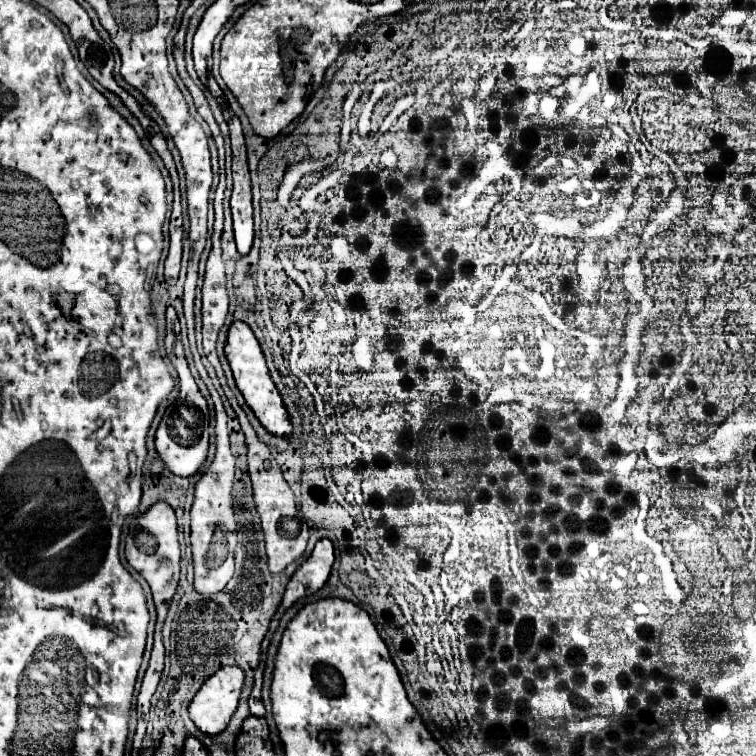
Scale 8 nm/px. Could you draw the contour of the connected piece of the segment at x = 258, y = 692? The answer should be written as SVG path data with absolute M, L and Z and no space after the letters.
M264 664L256 670L256 680L254 680L254 690L250 694L248 706L250 706L250 714L254 714L256 718L264 718L264 704L262 704L262 674L264 674Z

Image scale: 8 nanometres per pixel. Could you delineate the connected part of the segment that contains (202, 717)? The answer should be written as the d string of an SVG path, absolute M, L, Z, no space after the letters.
M226 666L220 668L214 676L210 676L200 692L190 702L190 718L194 724L210 734L216 736L226 728L226 724L232 720L240 694L244 688L244 670L238 666Z

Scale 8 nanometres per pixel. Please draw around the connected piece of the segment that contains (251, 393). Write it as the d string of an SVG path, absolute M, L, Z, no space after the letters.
M236 320L230 330L228 330L228 342L226 342L226 358L230 362L230 368L234 372L234 380L236 380L236 386L238 390L242 392L246 404L252 408L252 412L256 414L256 418L260 420L260 424L274 436L278 438L290 438L292 434L292 420L290 420L290 414L282 402L282 396L278 394L272 378L270 378L270 372L268 372L268 366L266 366L266 360L264 360L264 354L262 354L262 348L254 336L254 332L250 330L248 324Z

